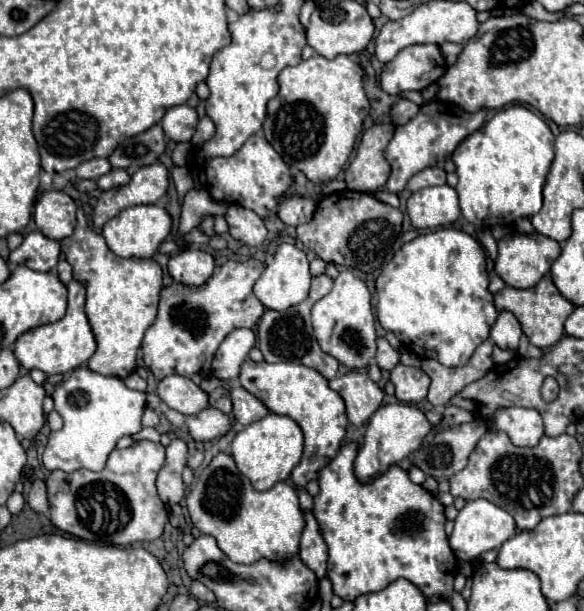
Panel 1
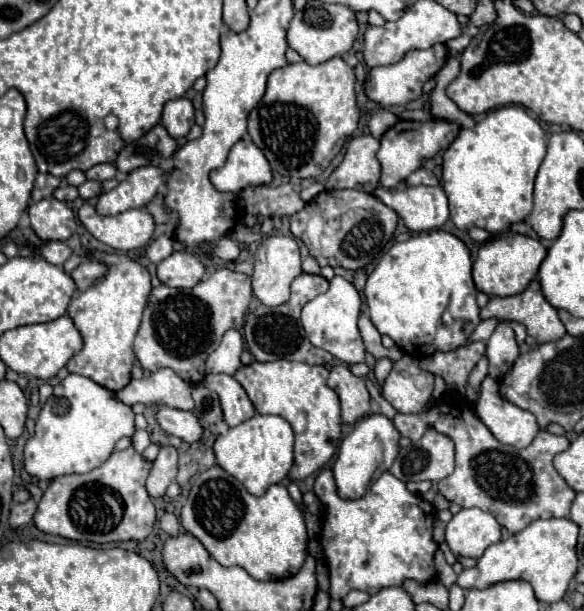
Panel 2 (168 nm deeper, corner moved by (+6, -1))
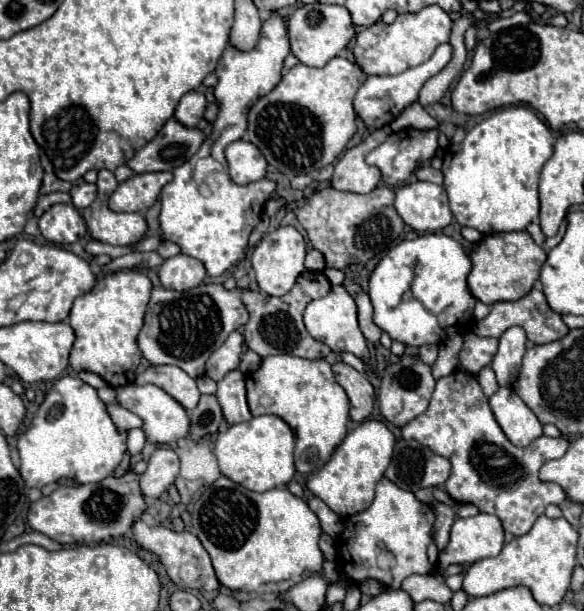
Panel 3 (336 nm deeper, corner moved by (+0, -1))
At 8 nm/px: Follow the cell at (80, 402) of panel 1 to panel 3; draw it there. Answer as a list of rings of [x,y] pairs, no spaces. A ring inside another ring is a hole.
[[[63,376],[47,392],[31,428],[19,436],[17,450],[21,456],[21,476],[27,488],[43,488],[61,478],[89,484],[101,482],[119,466],[127,450],[127,432],[121,432],[113,424],[107,406],[93,386],[77,376]]]

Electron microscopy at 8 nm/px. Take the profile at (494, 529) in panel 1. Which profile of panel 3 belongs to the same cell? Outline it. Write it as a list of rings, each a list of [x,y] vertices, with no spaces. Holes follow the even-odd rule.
[[[481,512],[471,518],[457,518],[447,550],[439,554],[437,568],[443,574],[449,564],[473,564],[483,558],[493,558],[501,552],[503,542],[505,532],[497,516]]]

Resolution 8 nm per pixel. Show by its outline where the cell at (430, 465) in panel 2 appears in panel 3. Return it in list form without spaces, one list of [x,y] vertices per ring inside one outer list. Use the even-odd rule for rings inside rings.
[[[397,440],[395,456],[385,476],[405,490],[419,490],[443,486],[451,474],[451,462],[445,456],[431,452],[431,448],[415,440]]]

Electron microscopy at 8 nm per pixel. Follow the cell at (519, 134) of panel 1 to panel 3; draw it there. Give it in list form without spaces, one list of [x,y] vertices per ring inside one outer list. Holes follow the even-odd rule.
[[[511,106],[493,112],[489,118],[479,122],[473,130],[467,132],[461,144],[449,146],[443,160],[443,176],[445,176],[445,192],[451,200],[451,212],[461,226],[471,226],[479,230],[483,236],[491,232],[515,232],[525,230],[539,214],[539,172],[543,164],[553,154],[553,136],[545,122],[525,106]]]

